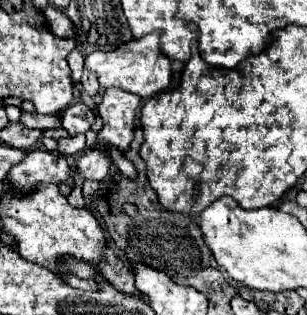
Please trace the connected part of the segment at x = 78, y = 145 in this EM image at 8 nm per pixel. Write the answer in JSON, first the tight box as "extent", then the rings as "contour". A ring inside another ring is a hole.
{"extent":[57,134,85,156],"contour":[[[79,134],[79,136],[69,136],[69,138],[61,138],[59,140],[59,148],[57,152],[61,156],[75,156],[79,152],[85,150],[85,134]]]}

